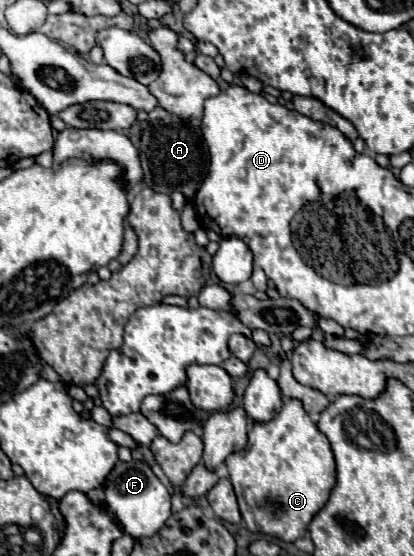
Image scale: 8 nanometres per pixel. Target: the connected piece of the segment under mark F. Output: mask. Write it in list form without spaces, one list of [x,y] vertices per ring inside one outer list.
[[[134,459],[128,463],[118,461],[112,473],[106,477],[104,489],[106,489],[108,511],[116,515],[122,531],[132,535],[134,539],[152,537],[170,517],[170,507],[172,507],[170,493],[166,485],[154,475],[154,471],[148,467],[146,461],[134,461]]]

